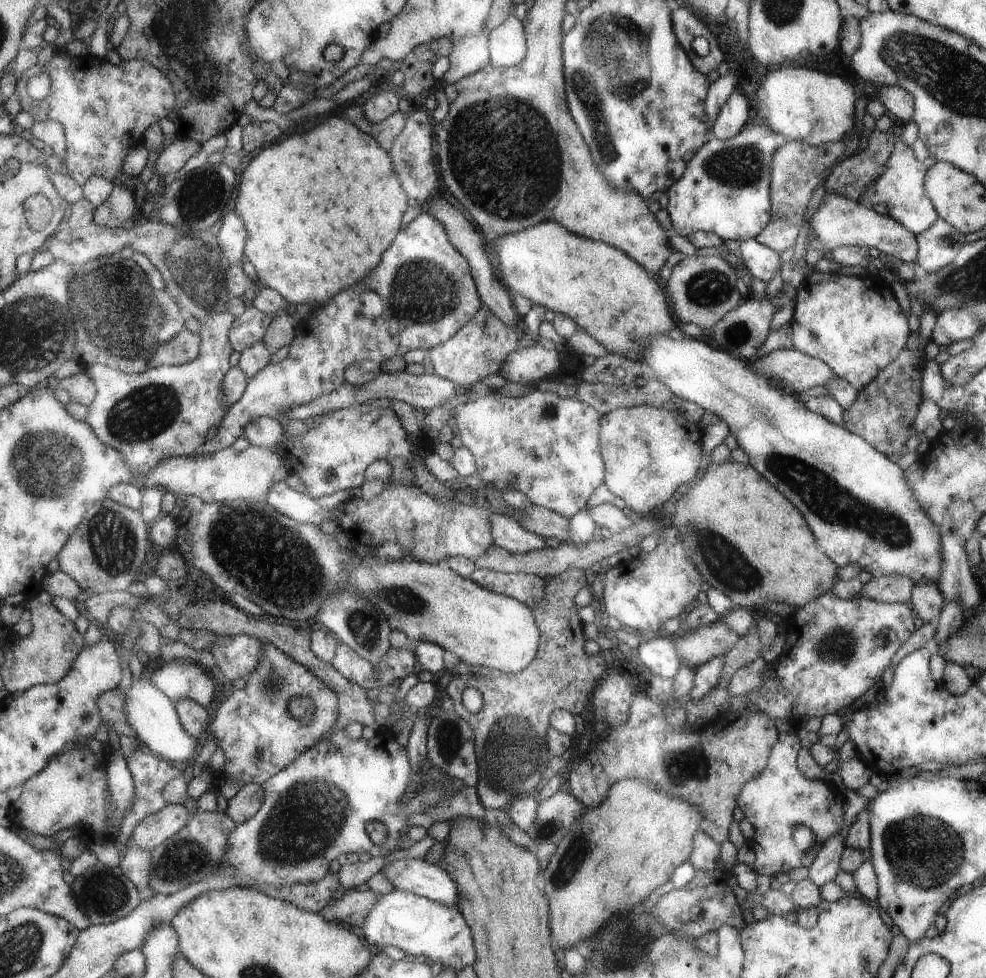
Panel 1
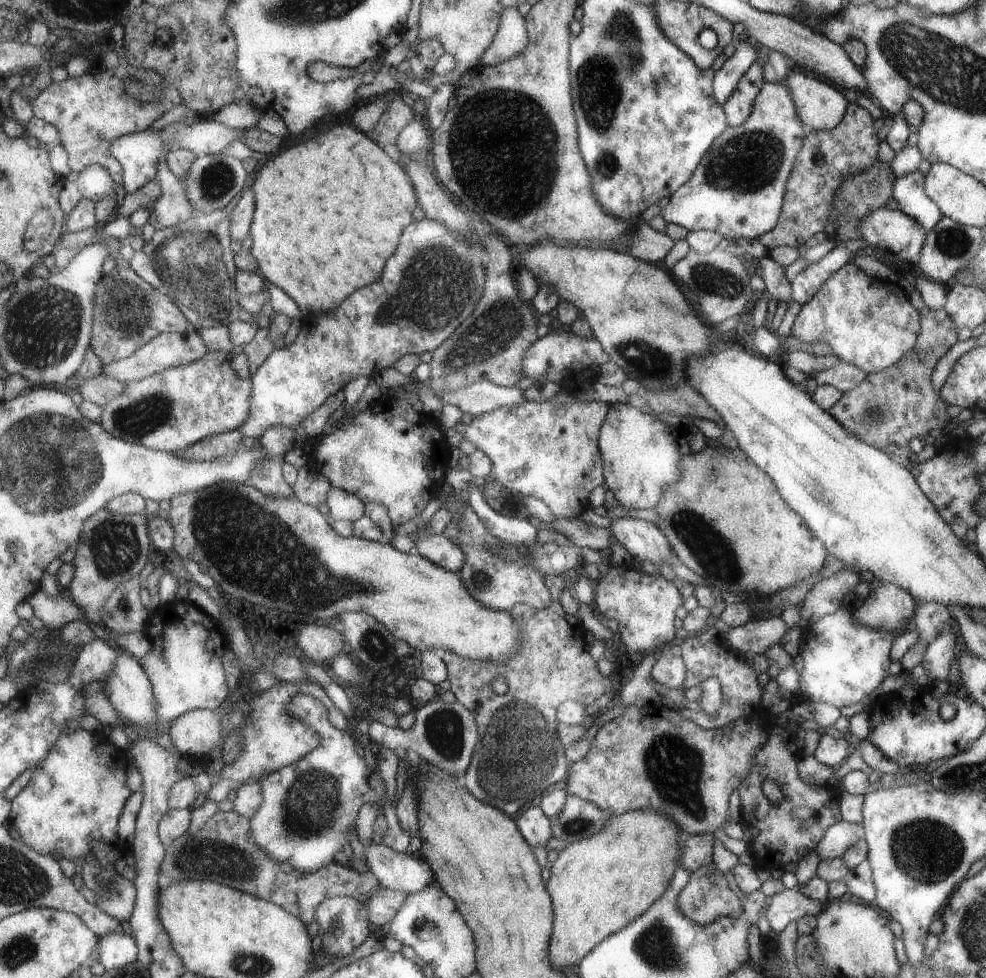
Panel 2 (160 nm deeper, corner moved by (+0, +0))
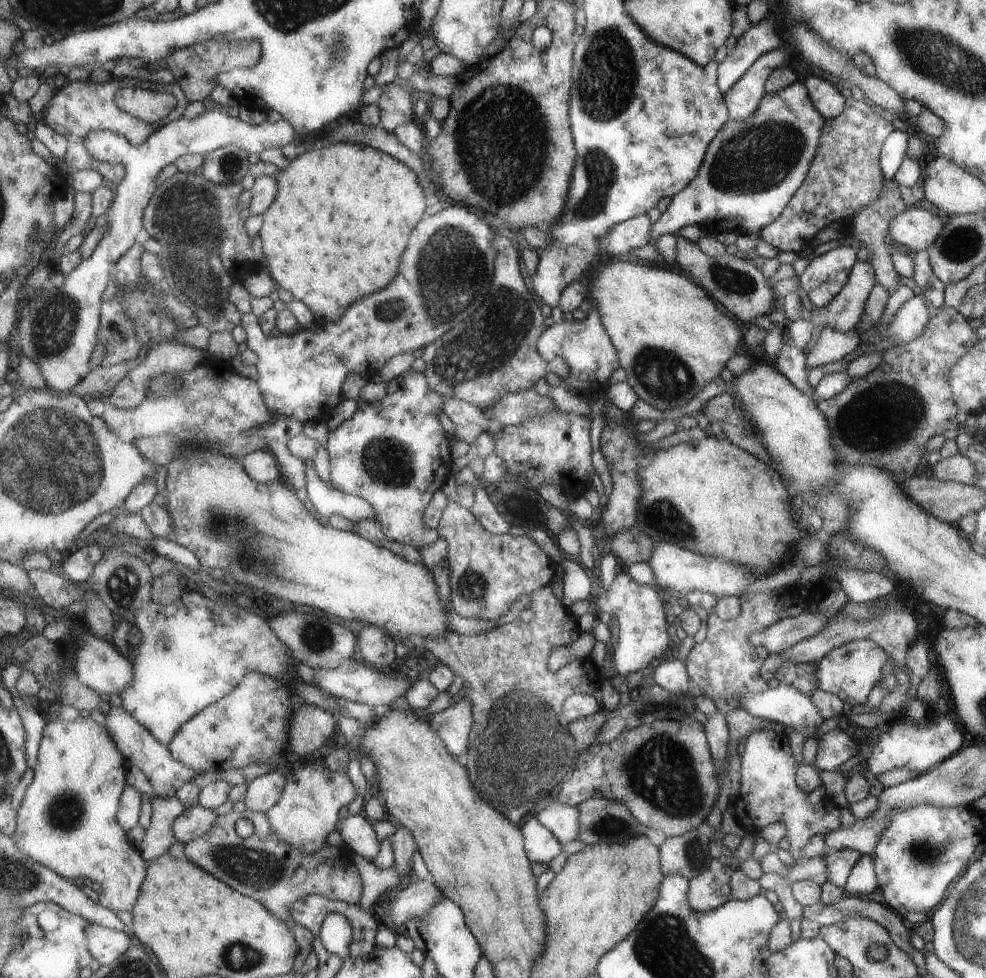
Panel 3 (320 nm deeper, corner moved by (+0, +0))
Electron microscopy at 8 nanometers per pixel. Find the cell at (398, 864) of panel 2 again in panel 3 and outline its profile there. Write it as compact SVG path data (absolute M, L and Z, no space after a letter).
M363 812L358 815L347 815L336 824L336 830L341 834L341 841L353 854L373 862L381 850L381 843L375 834L374 824L369 822Z

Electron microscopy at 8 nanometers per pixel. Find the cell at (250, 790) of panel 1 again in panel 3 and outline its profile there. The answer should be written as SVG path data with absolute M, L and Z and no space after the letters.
M279 769L258 776L247 784L243 802L251 811L267 812L282 799L287 781Z

